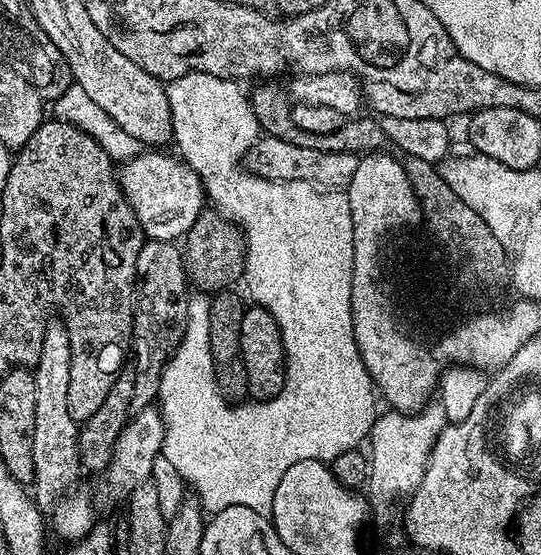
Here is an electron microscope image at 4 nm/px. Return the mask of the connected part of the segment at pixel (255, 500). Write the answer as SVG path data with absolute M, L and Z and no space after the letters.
M186 73L176 81L166 82L167 98L171 107L171 122L173 123L173 145L176 145L178 156L201 178L206 196L213 204L214 212L234 221L243 230L243 237L247 241L247 262L243 268L246 284L255 285L254 300L264 305L277 319L277 327L281 331L283 350L287 356L287 378L285 387L272 401L252 400L247 403L232 403L219 392L219 386L213 380L210 368L199 369L199 349L201 353L201 337L195 334L195 325L187 324L185 335L177 347L177 351L171 356L167 366L163 368L163 378L159 384L157 398L158 408L163 414L165 426L165 439L161 456L169 459L177 471L181 471L184 481L193 490L194 496L208 514L214 515L225 511L225 507L249 507L253 511L266 514L274 501L274 492L277 491L277 483L281 483L281 475L293 467L293 463L301 463L301 459L317 459L318 461L331 462L334 457L341 455L341 451L359 449L370 438L371 426L377 418L375 411L375 397L377 401L377 389L373 384L369 371L359 354L357 339L353 335L353 315L351 314L351 276L353 275L353 215L349 211L349 199L346 192L328 191L326 188L313 185L309 181L270 181L264 177L256 177L254 173L241 167L231 157L215 157L215 137L235 137L239 133L239 117L254 118L255 112L251 106L248 94L243 93L244 86L238 81L230 81L217 75L208 73Z

